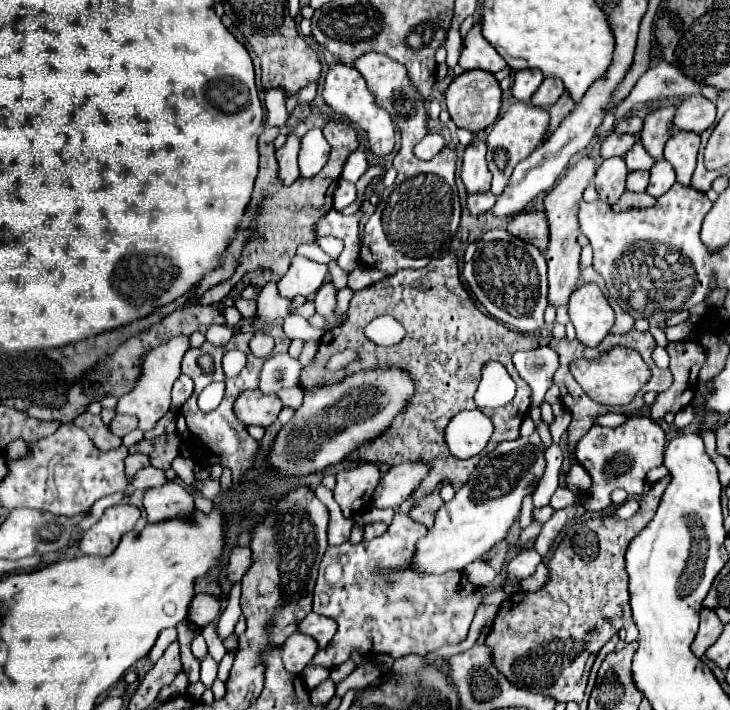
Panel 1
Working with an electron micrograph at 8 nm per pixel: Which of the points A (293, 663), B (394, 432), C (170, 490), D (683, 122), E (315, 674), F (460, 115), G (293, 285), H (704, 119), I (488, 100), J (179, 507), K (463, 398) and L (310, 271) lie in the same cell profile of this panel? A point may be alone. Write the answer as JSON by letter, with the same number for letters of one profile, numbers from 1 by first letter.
{"A":1,"B":2,"C":3,"D":4,"E":5,"F":6,"G":7,"H":4,"I":6,"J":3,"K":2,"L":7}

